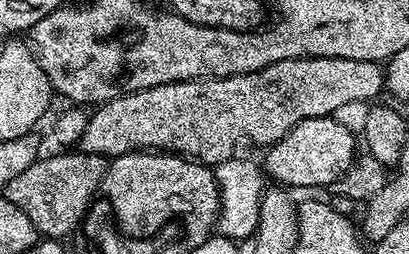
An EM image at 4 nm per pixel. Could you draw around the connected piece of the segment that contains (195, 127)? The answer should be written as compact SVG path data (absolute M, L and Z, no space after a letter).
M315 57L314 59L288 59L287 61L279 61L275 65L267 65L263 69L259 69L255 73L247 73L246 75L232 75L226 79L192 79L186 83L168 83L167 85L155 85L151 89L143 89L142 91L133 91L130 95L120 95L114 99L109 99L105 103L100 104L96 108L95 113L92 112L86 121L86 131L82 133L79 147L84 154L87 155L104 155L106 157L116 157L118 155L126 155L132 151L140 151L142 149L156 149L174 155L183 155L191 159L196 159L198 163L206 165L216 165L234 158L238 154L237 151L244 143L265 143L264 145L272 145L281 140L291 129L295 129L295 125L299 125L308 119L315 117L323 117L324 115L332 116L335 109L349 104L351 101L363 101L369 103L376 97L380 91L386 90L386 68L380 63L372 63L371 61L351 61L343 57Z

